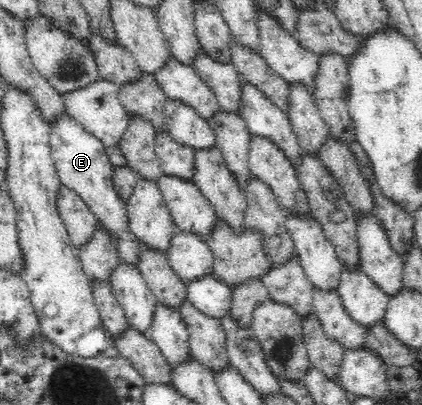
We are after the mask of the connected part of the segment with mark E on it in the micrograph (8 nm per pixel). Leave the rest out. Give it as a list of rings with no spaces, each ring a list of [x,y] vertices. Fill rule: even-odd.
[[[69,113],[59,115],[50,127],[51,156],[61,183],[77,191],[77,194],[93,212],[97,224],[115,237],[115,246],[119,251],[119,263],[136,266],[143,243],[126,229],[128,225],[127,202],[119,198],[115,190],[113,184],[115,166],[109,160],[105,145],[97,137],[88,133],[87,129],[81,127],[81,123]]]

